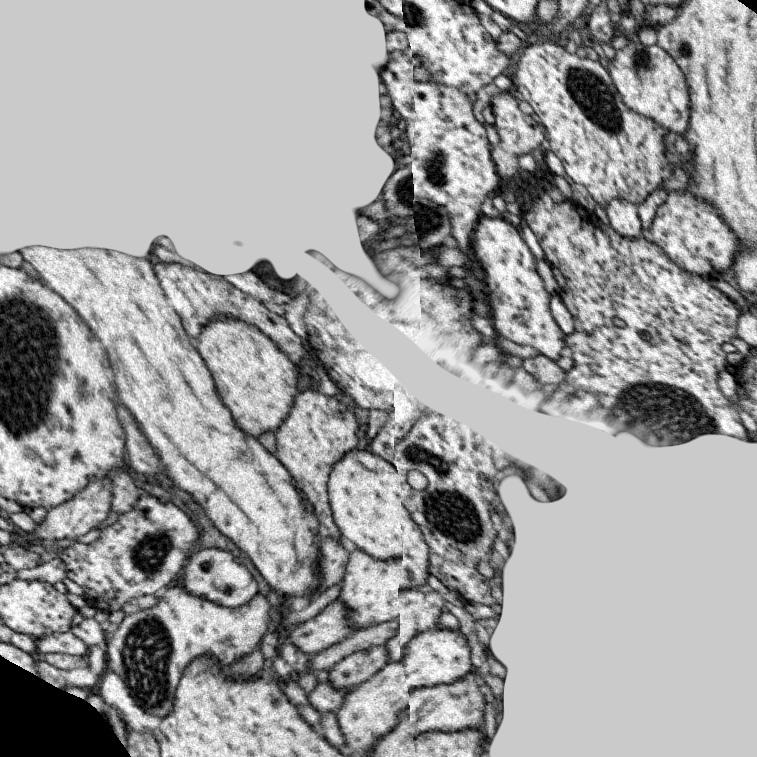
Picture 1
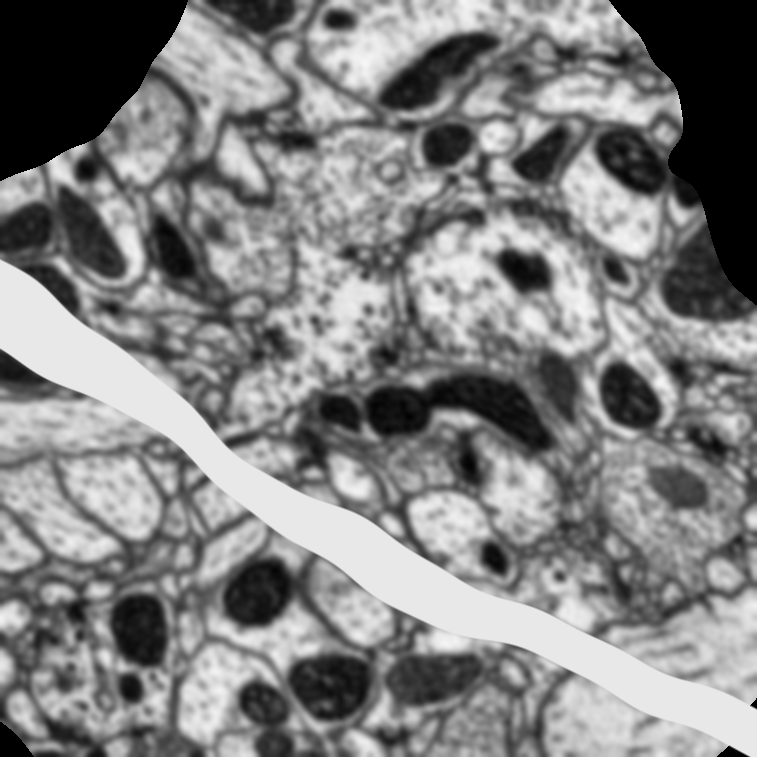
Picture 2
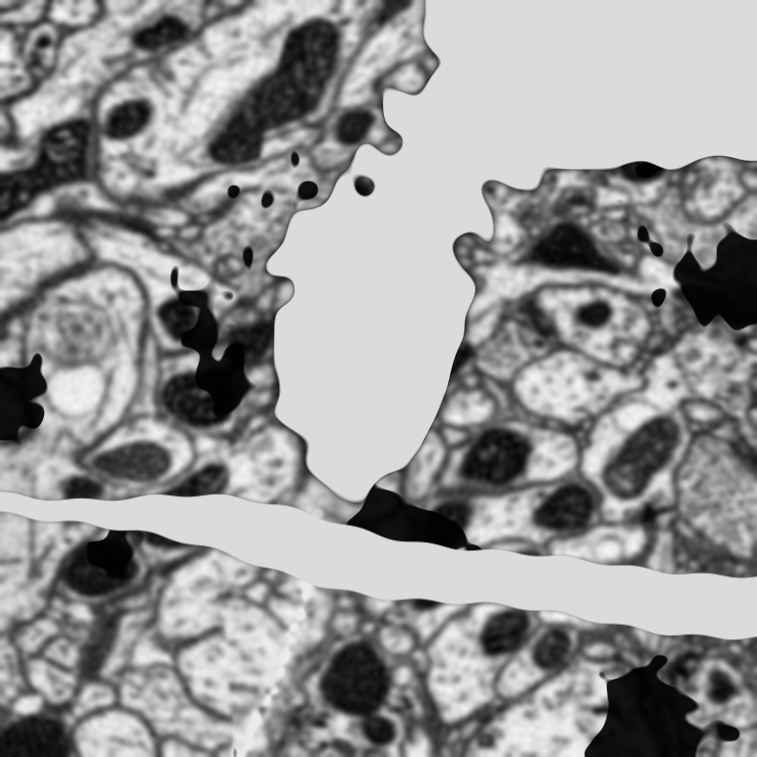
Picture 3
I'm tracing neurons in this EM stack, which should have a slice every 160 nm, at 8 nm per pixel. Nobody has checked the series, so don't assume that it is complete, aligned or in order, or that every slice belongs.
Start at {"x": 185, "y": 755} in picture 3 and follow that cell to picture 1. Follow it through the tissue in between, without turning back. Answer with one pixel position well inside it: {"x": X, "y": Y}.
{"x": 384, "y": 590}

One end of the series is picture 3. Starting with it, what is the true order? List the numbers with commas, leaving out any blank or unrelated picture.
3, 2, 1

